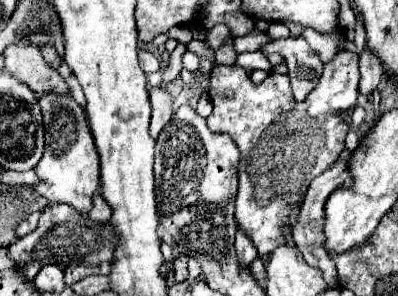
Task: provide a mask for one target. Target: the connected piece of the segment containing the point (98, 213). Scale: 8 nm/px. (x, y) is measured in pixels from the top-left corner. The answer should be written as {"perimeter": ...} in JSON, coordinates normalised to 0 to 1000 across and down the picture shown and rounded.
{"perimeter":[[[244,649],[239,669],[234,669],[234,709],[219,730],[229,743],[239,743],[239,750],[269,750],[274,743],[274,723],[284,723],[284,709],[274,709],[274,696],[264,696],[264,676]]]}

